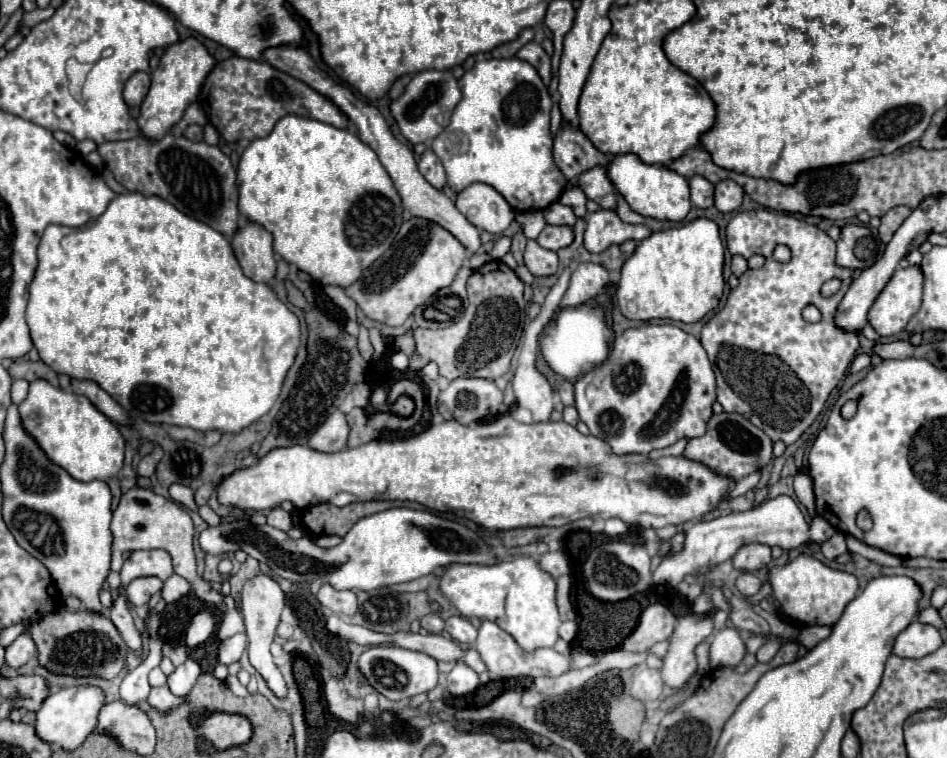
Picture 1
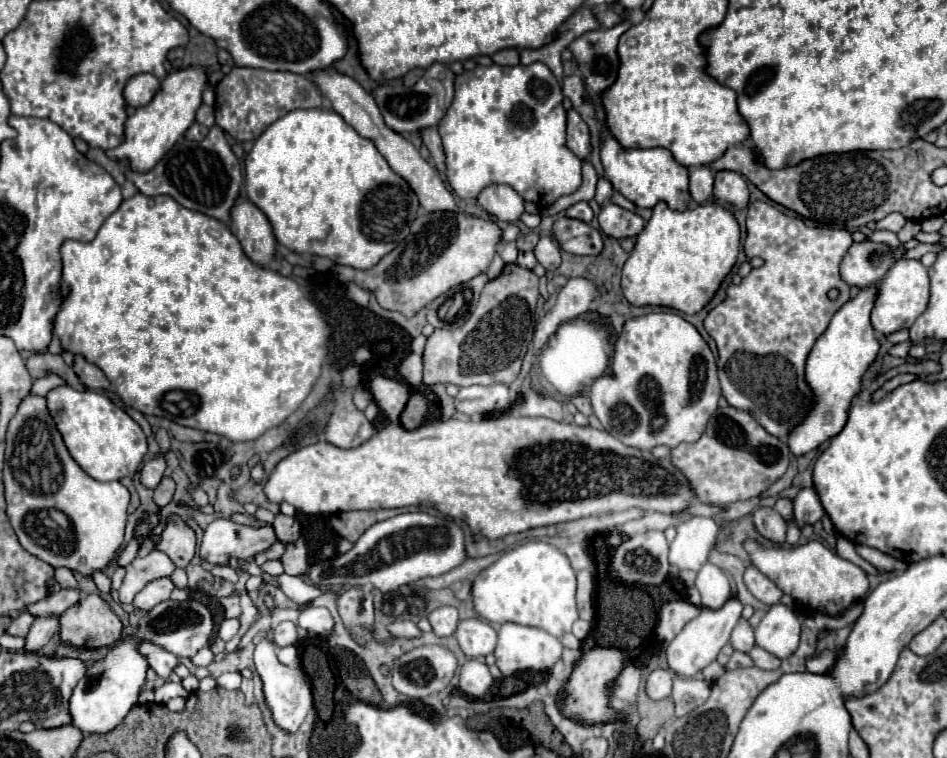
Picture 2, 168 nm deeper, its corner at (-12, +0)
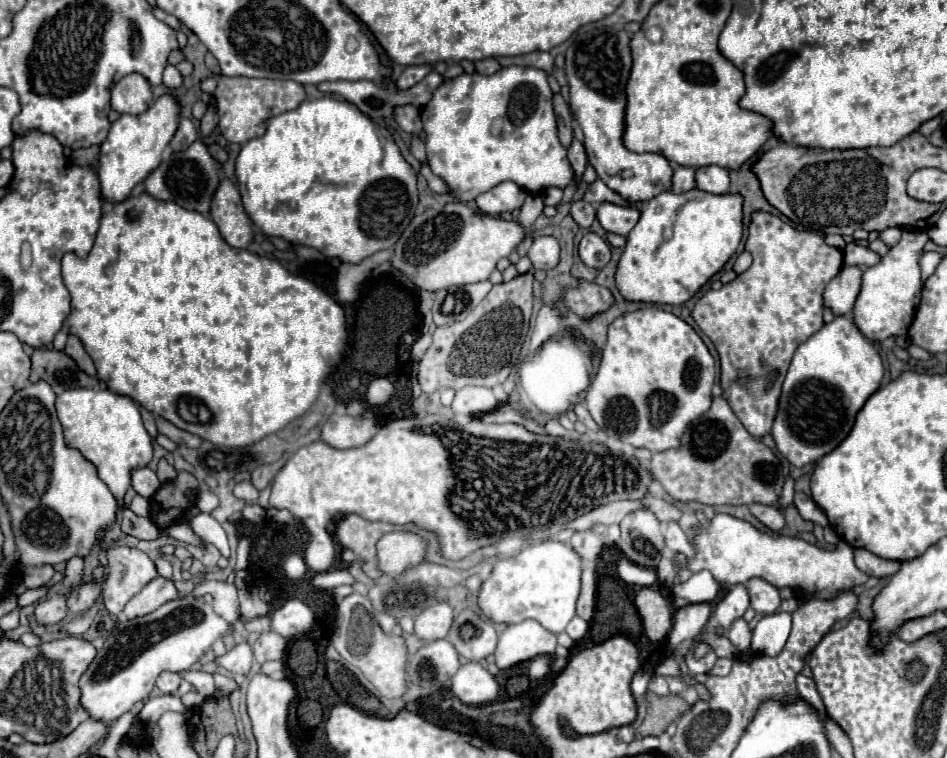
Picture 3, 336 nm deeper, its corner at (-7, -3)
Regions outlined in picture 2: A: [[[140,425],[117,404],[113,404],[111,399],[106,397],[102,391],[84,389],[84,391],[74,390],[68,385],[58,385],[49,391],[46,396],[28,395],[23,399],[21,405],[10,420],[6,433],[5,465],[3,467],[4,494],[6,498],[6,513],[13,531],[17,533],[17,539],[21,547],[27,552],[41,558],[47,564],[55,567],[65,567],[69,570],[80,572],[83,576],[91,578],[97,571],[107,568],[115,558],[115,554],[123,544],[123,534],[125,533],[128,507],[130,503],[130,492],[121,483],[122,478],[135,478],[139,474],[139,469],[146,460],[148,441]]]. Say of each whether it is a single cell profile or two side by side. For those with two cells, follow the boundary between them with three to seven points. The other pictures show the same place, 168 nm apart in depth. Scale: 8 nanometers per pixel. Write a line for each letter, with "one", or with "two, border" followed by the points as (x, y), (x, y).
A: two, border (44, 397), (48, 413), (72, 459), (87, 474), (99, 481), (119, 481)

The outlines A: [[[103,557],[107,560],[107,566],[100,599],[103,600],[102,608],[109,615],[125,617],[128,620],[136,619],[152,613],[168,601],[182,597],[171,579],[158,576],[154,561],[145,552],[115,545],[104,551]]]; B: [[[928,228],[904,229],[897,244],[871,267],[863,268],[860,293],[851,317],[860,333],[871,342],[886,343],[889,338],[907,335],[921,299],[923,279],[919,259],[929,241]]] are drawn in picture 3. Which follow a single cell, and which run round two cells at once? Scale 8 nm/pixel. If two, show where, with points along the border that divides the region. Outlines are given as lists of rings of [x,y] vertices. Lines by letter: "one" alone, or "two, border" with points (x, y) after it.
A: two, border (157, 576), (152, 578), (123, 607), (122, 616)
B: one

